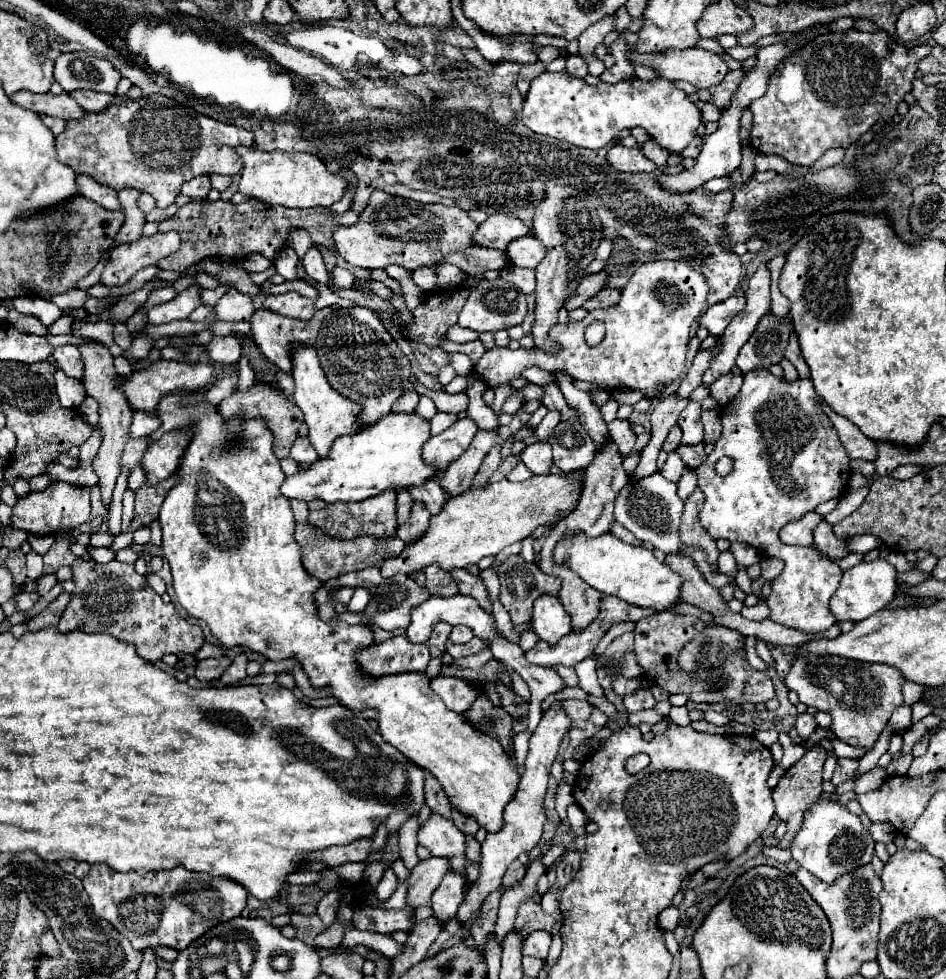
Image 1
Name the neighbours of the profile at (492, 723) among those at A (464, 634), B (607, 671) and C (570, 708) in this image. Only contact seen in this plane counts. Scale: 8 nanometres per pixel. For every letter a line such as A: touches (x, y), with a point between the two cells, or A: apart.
A: apart
B: apart
C: apart

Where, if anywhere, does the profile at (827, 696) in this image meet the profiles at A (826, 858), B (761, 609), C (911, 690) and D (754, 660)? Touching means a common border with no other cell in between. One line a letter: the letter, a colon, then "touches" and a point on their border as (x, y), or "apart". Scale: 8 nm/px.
A: apart
B: apart
C: touches (902, 691)
D: apart

